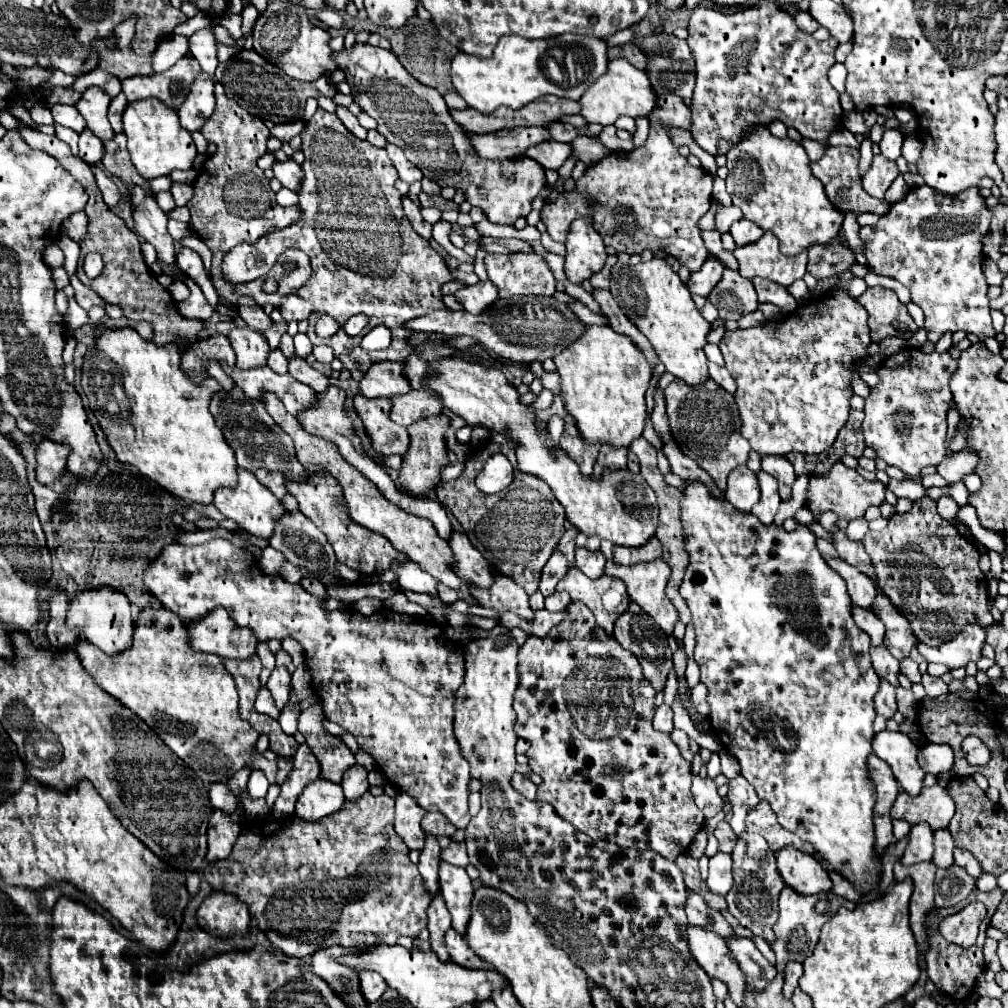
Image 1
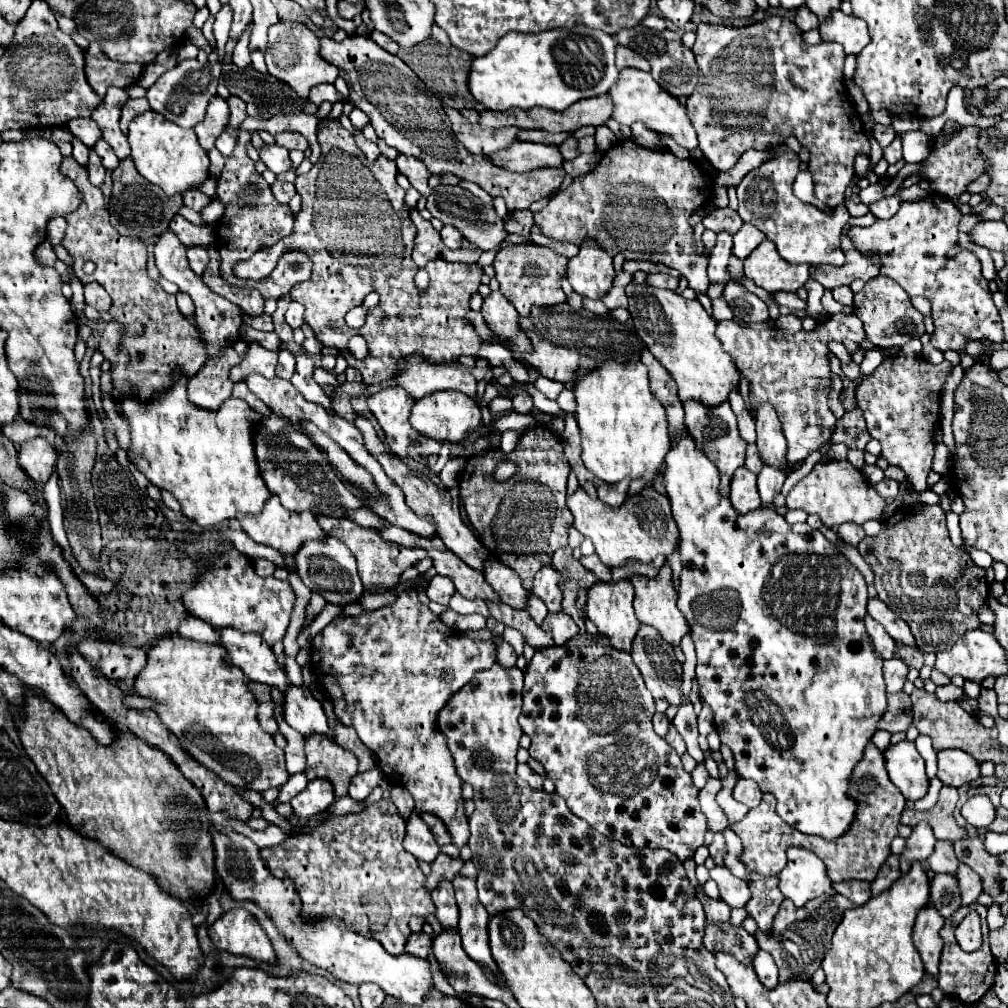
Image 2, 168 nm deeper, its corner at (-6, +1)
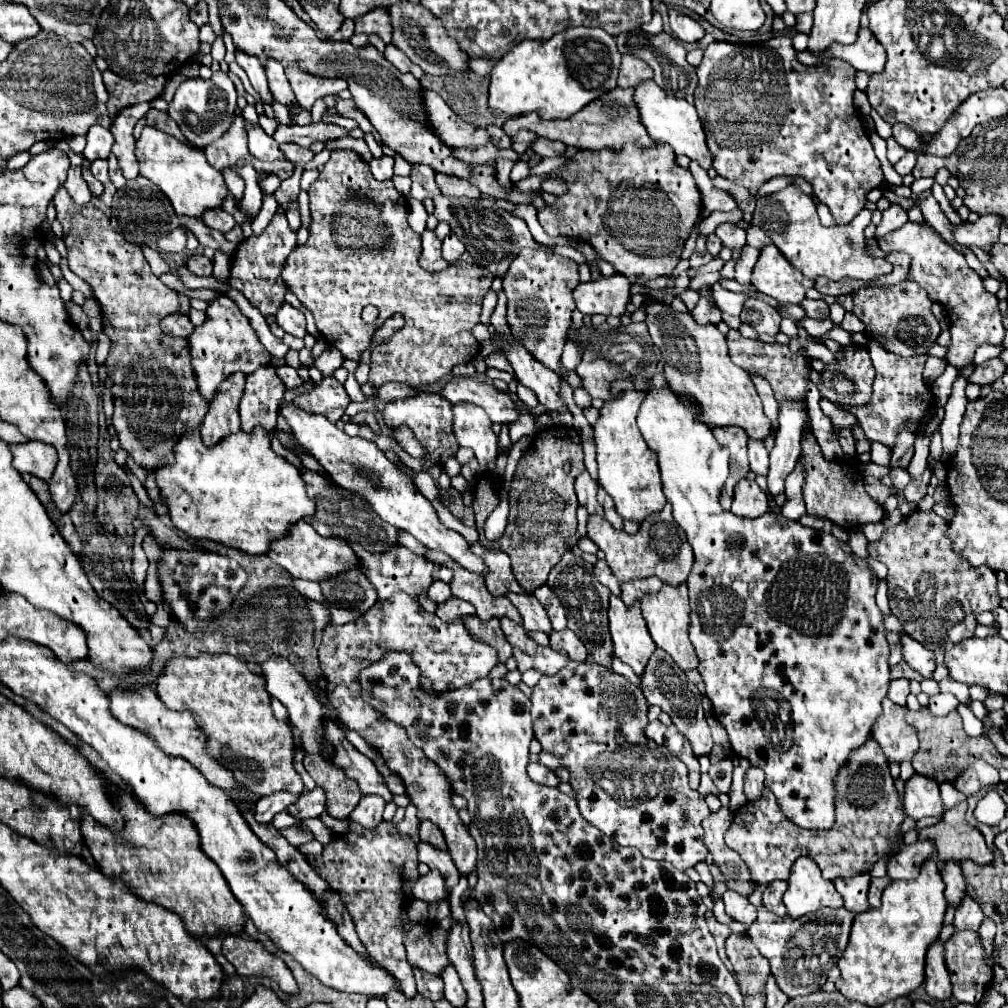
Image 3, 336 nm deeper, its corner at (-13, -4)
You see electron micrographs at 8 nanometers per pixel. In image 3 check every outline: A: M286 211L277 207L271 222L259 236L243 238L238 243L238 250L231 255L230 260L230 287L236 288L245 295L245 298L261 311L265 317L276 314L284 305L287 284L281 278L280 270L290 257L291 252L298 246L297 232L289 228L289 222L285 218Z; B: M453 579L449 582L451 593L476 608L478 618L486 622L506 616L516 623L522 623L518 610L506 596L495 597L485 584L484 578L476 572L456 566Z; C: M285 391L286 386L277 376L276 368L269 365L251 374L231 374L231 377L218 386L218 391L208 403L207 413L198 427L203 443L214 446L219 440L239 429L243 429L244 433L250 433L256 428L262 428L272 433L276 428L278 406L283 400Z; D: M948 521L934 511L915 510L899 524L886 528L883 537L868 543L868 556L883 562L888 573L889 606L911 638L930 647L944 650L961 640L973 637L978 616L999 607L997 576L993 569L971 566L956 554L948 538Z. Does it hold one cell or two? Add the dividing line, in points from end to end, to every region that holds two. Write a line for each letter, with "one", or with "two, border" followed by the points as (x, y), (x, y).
A: one
B: one
C: two, border (246, 375), (237, 406), (241, 428)
D: one

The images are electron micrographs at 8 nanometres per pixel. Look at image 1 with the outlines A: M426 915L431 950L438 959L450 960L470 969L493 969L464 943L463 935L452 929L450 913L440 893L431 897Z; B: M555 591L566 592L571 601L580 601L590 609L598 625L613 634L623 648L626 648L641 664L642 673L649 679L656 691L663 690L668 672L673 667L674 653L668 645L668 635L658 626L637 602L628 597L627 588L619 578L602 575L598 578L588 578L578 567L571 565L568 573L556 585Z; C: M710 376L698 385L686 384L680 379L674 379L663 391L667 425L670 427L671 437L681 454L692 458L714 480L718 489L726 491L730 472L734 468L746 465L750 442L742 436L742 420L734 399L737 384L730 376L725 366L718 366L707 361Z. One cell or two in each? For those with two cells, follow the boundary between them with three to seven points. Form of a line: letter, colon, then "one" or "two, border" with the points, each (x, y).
A: two, border (451, 929), (442, 936), (442, 942), (450, 959)
B: two, border (631, 601), (615, 619), (612, 629), (613, 633)
C: two, border (708, 377), (711, 377), (733, 395)

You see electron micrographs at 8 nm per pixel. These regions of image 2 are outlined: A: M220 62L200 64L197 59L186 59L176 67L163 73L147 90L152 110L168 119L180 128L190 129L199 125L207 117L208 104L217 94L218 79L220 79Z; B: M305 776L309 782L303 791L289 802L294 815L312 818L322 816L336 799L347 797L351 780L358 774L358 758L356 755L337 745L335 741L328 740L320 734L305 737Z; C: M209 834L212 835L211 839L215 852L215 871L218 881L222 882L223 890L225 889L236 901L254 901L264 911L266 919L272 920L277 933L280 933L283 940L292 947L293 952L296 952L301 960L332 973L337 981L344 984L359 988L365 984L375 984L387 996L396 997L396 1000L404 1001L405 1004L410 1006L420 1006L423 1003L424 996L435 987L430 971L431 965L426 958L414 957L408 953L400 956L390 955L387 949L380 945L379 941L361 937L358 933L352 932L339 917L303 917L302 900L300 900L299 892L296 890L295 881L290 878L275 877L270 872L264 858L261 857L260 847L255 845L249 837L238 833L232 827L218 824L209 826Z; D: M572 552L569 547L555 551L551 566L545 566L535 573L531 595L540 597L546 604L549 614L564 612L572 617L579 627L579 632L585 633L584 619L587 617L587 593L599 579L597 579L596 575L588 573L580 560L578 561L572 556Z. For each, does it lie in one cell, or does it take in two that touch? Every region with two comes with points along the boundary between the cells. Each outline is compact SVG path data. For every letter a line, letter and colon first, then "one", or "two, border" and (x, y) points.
A: one
B: two, border (309, 780), (313, 778), (326, 779), (332, 789), (332, 793), (337, 798)
C: one
D: two, border (551, 565), (559, 579), (561, 611)

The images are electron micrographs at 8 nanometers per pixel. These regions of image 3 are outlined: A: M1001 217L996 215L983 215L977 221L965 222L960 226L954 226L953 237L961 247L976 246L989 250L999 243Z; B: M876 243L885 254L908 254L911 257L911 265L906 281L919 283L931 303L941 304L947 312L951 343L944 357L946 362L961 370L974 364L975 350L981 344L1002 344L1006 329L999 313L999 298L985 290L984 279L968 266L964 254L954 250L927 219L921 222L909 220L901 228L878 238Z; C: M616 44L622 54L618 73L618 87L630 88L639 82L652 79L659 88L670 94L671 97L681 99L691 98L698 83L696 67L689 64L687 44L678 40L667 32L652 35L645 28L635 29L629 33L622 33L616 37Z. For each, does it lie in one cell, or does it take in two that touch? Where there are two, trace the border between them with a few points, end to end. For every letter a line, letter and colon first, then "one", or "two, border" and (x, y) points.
A: one
B: one
C: two, border (622, 55), (631, 54), (642, 59), (652, 69), (653, 78)

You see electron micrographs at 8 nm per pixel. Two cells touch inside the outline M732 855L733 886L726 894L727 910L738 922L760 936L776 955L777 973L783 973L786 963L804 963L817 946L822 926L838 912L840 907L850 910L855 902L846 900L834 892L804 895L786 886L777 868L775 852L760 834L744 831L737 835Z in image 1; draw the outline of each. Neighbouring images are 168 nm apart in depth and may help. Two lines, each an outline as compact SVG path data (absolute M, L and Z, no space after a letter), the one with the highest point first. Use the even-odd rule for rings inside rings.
M744 831L737 835L732 855L733 886L726 894L727 910L738 922L768 944L776 941L774 924L779 916L779 895L786 883L777 868L775 852L760 834Z
M790 886L782 889L779 895L779 916L773 927L776 941L771 945L776 955L777 973L783 973L786 963L804 963L812 955L814 947L817 946L822 926L825 926L840 907L852 910L857 907L857 904L846 900L846 898L841 898L832 891L804 895L793 890Z

